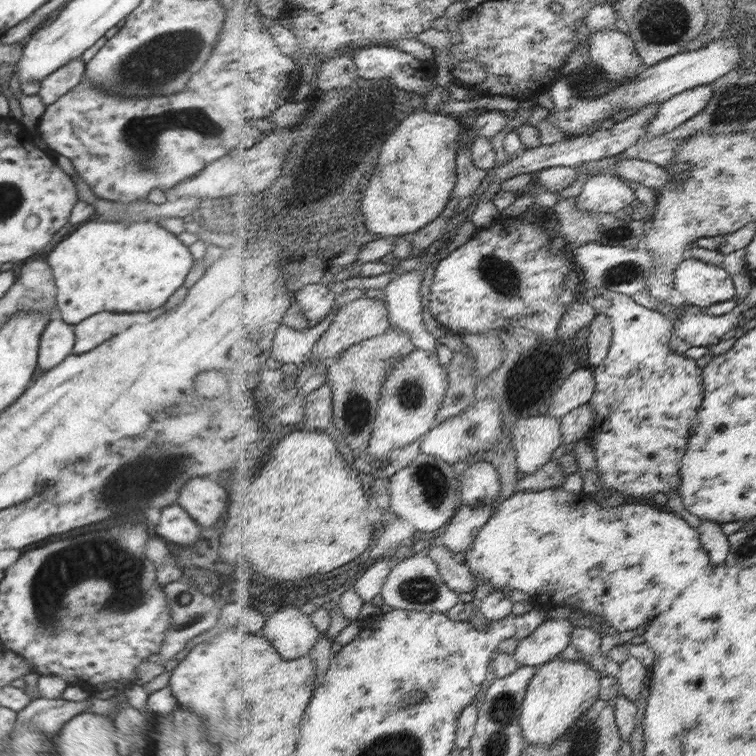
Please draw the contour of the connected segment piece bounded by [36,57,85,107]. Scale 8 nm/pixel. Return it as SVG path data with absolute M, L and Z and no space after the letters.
M81 57L67 62L66 65L60 66L58 70L51 72L44 77L44 80L40 81L40 91L36 96L47 107L50 103L56 102L72 87L78 85L84 72L85 63Z

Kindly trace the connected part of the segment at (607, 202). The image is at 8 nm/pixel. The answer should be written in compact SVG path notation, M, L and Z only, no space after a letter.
M607 172L589 176L578 196L580 209L606 213L620 212L636 199L636 191L630 186L629 181Z

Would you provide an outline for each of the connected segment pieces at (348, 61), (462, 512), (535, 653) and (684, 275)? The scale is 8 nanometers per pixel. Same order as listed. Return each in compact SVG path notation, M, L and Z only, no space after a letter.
M344 55L323 60L315 83L317 88L327 92L334 88L348 88L360 77L360 67L355 58Z
M462 503L458 514L448 524L444 535L441 537L441 542L450 550L454 550L463 562L468 560L468 554L472 552L472 548L476 545L476 540L480 537L482 528L493 517L496 505L483 505L482 508L473 508Z
M581 619L548 620L530 635L521 640L514 654L522 667L541 667L557 659L573 643L574 632Z
M687 256L676 274L677 289L686 303L706 308L735 295L734 279L723 267Z

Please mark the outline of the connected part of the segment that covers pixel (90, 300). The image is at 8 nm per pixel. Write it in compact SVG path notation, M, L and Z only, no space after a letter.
M90 220L66 236L48 256L56 288L57 318L75 325L102 310L154 310L183 286L193 261L189 247L160 222Z

